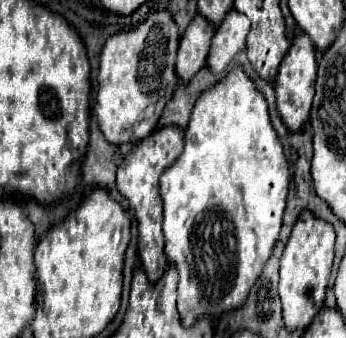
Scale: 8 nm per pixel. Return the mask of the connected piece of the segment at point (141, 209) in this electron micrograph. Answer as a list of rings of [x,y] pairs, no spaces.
[[[175,125],[159,127],[149,137],[141,139],[117,169],[117,187],[129,199],[135,217],[139,221],[139,259],[149,281],[157,281],[167,269],[167,257],[163,253],[163,233],[161,233],[163,205],[159,195],[159,175],[181,155],[181,151],[183,151],[183,131]]]

